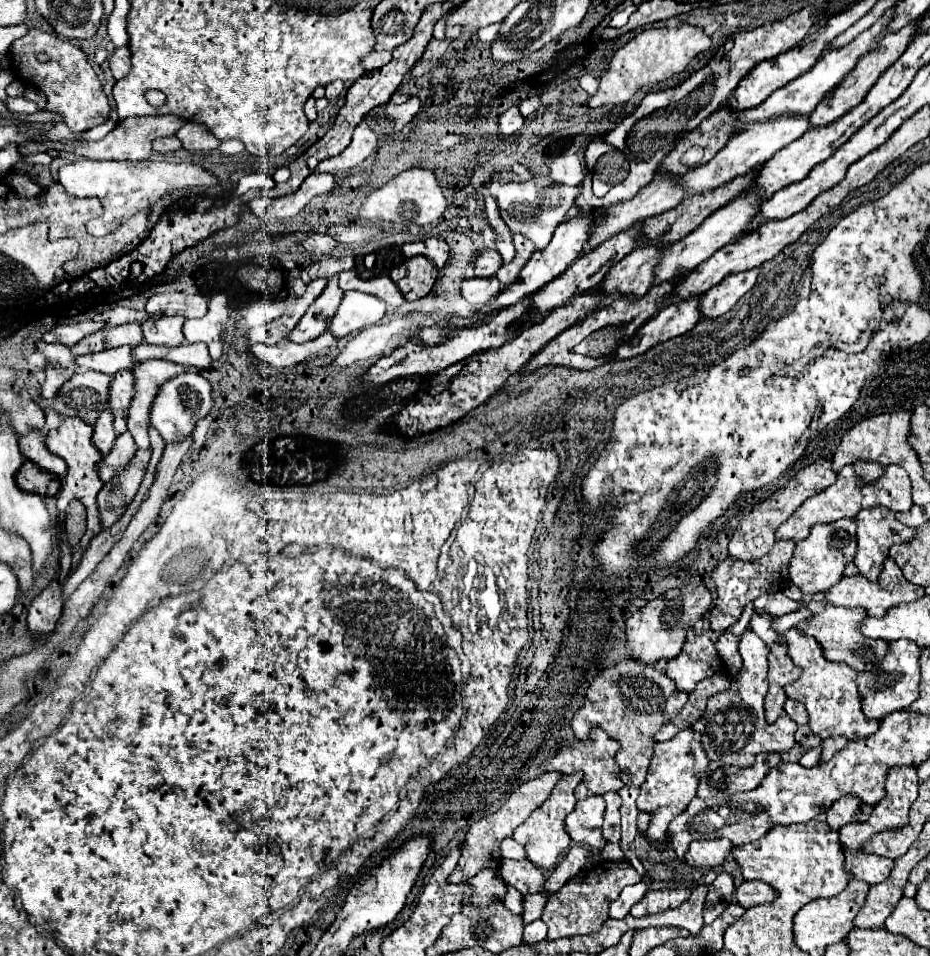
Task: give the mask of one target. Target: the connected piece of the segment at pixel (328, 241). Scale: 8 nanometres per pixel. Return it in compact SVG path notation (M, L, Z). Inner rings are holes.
M313 232L308 239L302 242L302 246L307 252L313 253L329 253L332 251L338 242L329 236L327 233Z

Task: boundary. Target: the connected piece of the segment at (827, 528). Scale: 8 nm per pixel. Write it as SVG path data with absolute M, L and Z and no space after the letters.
M838 519L834 523L814 525L810 537L796 543L794 555L790 559L790 581L796 587L800 587L800 591L806 595L822 593L842 579L844 567L846 563L854 561L854 555L856 555L856 537L852 519Z

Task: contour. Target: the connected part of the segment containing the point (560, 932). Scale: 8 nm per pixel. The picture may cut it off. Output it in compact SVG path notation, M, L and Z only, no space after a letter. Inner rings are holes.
M604 861L586 869L570 879L558 893L550 895L542 921L548 925L548 939L588 935L600 929L602 921L608 919L608 905L620 895L626 885L638 883L638 873L628 861Z

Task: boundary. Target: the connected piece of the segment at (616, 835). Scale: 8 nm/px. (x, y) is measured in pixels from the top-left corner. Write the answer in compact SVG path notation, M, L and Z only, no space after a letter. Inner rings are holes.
M606 793L606 811L604 811L604 825L602 825L602 837L606 841L618 843L620 841L620 795L618 793Z

